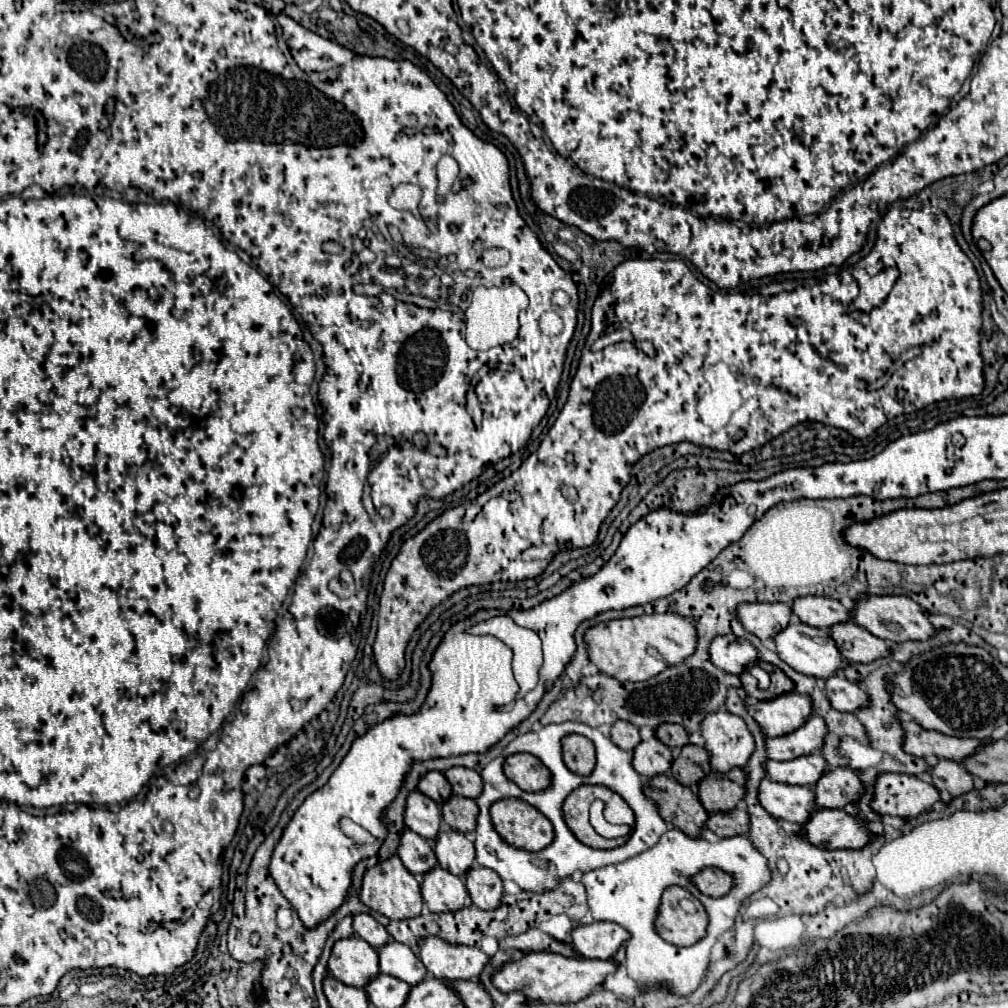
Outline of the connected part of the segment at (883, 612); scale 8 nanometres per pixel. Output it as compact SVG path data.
M886 595L886 597L876 597L872 599L858 599L858 607L852 611L852 619L868 629L872 635L890 641L890 643L902 643L902 641L926 641L938 633L938 629L930 623L928 613L912 599L906 595Z

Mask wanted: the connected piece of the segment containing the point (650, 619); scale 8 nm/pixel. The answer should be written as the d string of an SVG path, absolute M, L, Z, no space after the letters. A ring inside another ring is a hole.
M652 613L632 619L614 619L598 623L586 631L590 661L606 675L618 681L648 681L662 673L666 665L684 663L698 645L698 629L692 617L678 613Z

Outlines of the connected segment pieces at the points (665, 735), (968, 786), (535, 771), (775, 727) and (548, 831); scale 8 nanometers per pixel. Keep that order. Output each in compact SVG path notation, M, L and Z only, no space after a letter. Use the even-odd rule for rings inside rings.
M672 723L660 725L658 731L656 731L656 737L658 737L664 745L668 745L670 749L680 749L680 747L684 747L684 745L690 743L686 729L680 727L680 725L672 725Z
M940 759L940 763L930 769L930 775L934 779L934 787L948 791L952 797L960 797L974 789L972 775L962 765L948 759Z
M516 753L508 757L504 763L504 773L510 781L514 781L522 791L528 793L538 793L548 789L552 779L546 765L538 757L528 753Z
M780 695L772 701L756 701L748 705L748 713L760 723L764 733L770 737L782 737L794 733L812 715L814 705L810 695Z
M502 799L490 809L496 831L518 849L540 851L554 839L552 823L532 805L518 799Z

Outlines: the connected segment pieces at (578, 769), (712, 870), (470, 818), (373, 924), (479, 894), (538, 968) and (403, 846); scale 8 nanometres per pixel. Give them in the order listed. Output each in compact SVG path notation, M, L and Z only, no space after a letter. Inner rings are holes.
M568 735L562 741L564 749L564 763L570 771L586 777L594 771L596 755L594 755L594 743L582 735Z
M708 867L708 869L702 869L698 875L692 877L692 883L696 883L696 887L704 893L704 895L710 895L710 897L724 897L730 893L732 885L734 885L734 879L732 875L724 873L722 869L716 869L716 867Z
M452 795L448 803L442 807L444 823L460 833L468 833L476 829L476 817L478 817L478 805L474 799L464 799L460 795Z
M356 915L354 917L354 933L362 937L366 943L370 943L374 949L384 947L390 941L388 931L370 915Z
M476 867L476 869L470 869L464 875L464 879L466 879L470 899L476 907L484 911L492 911L500 907L504 885L494 871L488 871L488 867Z
M524 953L518 961L506 963L494 977L494 985L504 991L520 991L534 1003L572 1003L580 1001L586 995L590 995L598 985L604 983L604 979L612 973L616 973L618 963L614 961L590 961L590 959L568 959L556 953Z
M406 829L402 839L400 839L398 857L402 859L404 867L412 875L418 875L418 873L424 875L424 873L432 871L438 865L438 859L434 855L434 847L428 845L426 839L422 839L420 835L416 835L410 829Z

